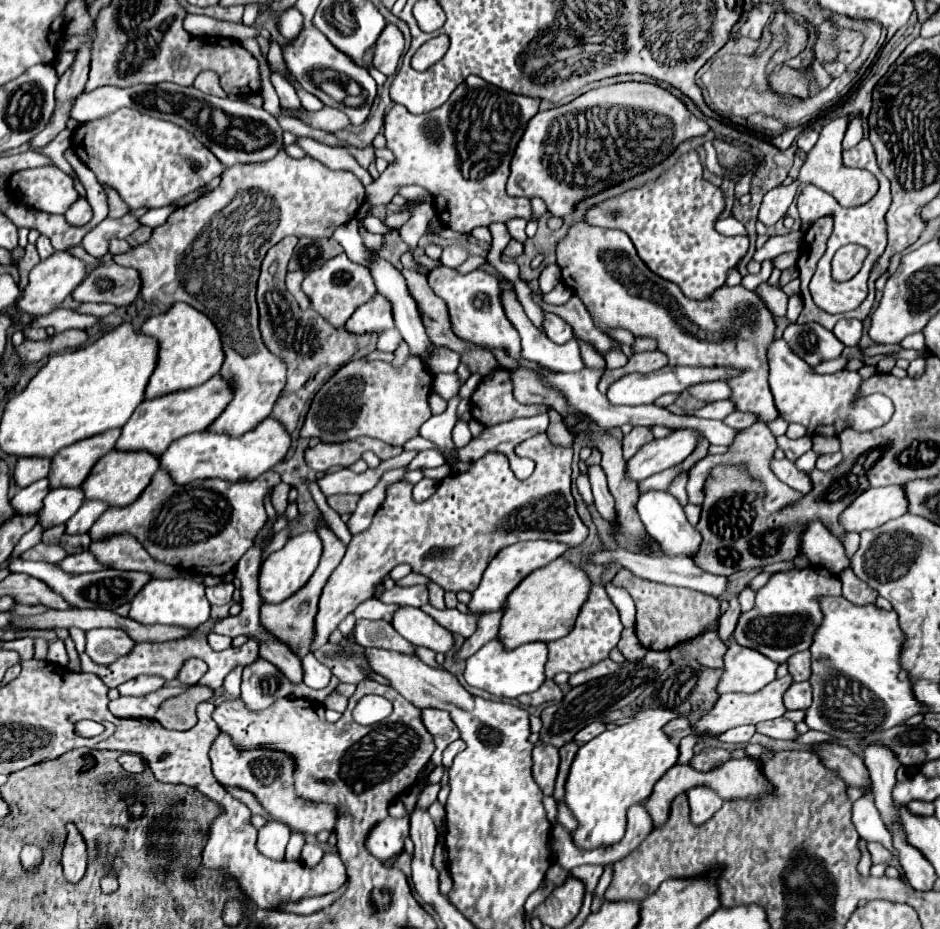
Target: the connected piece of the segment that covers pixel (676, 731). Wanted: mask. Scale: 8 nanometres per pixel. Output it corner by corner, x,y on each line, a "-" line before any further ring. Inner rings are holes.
675,718
671,720
667,726
665,726
665,732
671,736
671,738
683,738
687,734
691,734
691,722
687,718

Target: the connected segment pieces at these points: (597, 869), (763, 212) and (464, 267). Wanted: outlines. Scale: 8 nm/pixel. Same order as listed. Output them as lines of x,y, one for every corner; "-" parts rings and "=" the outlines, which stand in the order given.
587,864
572,869
570,874
582,880
586,890
593,893
603,872
603,866
=
797,182
789,186
777,186
769,194
765,194
763,204
759,208
759,220
765,226
773,226
777,220
781,220
795,198
795,190
797,190
=
473,256
473,258
469,258
465,264
461,264
457,270
459,270
461,274
467,274
467,272
477,270
481,264
487,264
487,258
483,258
483,256

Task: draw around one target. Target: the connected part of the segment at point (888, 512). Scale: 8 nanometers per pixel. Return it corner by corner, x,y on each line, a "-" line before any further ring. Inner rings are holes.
883,486
863,492
843,514
841,524
847,532
863,532
899,518
907,512
907,496
903,486

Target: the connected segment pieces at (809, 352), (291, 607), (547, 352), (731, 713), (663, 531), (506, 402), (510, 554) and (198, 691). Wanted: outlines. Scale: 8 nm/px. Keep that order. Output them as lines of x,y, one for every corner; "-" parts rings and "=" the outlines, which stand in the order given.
789,324
783,332
793,352
809,366
817,366
823,360
833,360
843,352
843,344
819,324
=
323,518
319,520
317,534
323,540
323,556
321,556
317,570
309,578
309,582
301,588
301,592
295,592
289,600
283,600
279,604
263,602
263,606
261,606
261,624
265,628
269,628
269,632
277,632
277,636
281,636
281,640
289,640
289,644
293,644
293,650
297,650
299,658
305,656
307,652
311,652
311,642
315,638
315,614
317,614
317,602
319,602
321,590
325,586
325,580
331,576
331,572
337,568
337,564
345,556
345,544
335,536
335,532
329,528
329,524
=
505,290
501,298
503,298
503,308
507,310
507,318
521,336
521,358
537,362
557,372
577,372
585,366
579,354
579,342
575,338
571,338
561,346
551,342
525,316
513,290
=
787,674
783,678
775,678
773,682
769,682
759,692
753,692
753,694
741,694
741,692
721,694
721,698
713,706
713,710
709,714
705,714
703,720
693,724
693,728
705,730
707,732
705,736
713,736
713,734
721,734
721,732
735,728
735,726
741,726
741,724
757,724
763,720
773,720
777,716
783,716
787,712
787,708
783,706
783,694
791,684
793,684
793,678
791,678
791,674
=
645,492
637,502
637,512
647,534
659,544
665,556
687,556
687,558
695,556
701,544
701,534
687,522
685,512
675,496
671,496
669,492
=
505,368
487,374
470,399
470,413
483,426
493,426
521,416
545,414
547,410
549,408
543,404
519,404
513,398
511,372
=
535,540
535,542
517,542
509,548
503,548
493,560
491,564
487,566
485,574
483,574
483,580
479,584
479,588
471,594
471,602
469,602
469,612
471,614
483,614
483,612
491,612
491,610
497,610
505,604
507,596
519,586
519,582
531,574
533,570
549,564
551,560
559,558
565,550
569,550
567,544
561,544
561,542
547,542
547,540
=
195,684
189,690
185,690
183,694
165,700
165,704
161,704
155,714
155,720
171,730
189,730
191,724
197,722
195,704
205,702
213,696
215,696
213,690
209,690
207,686

